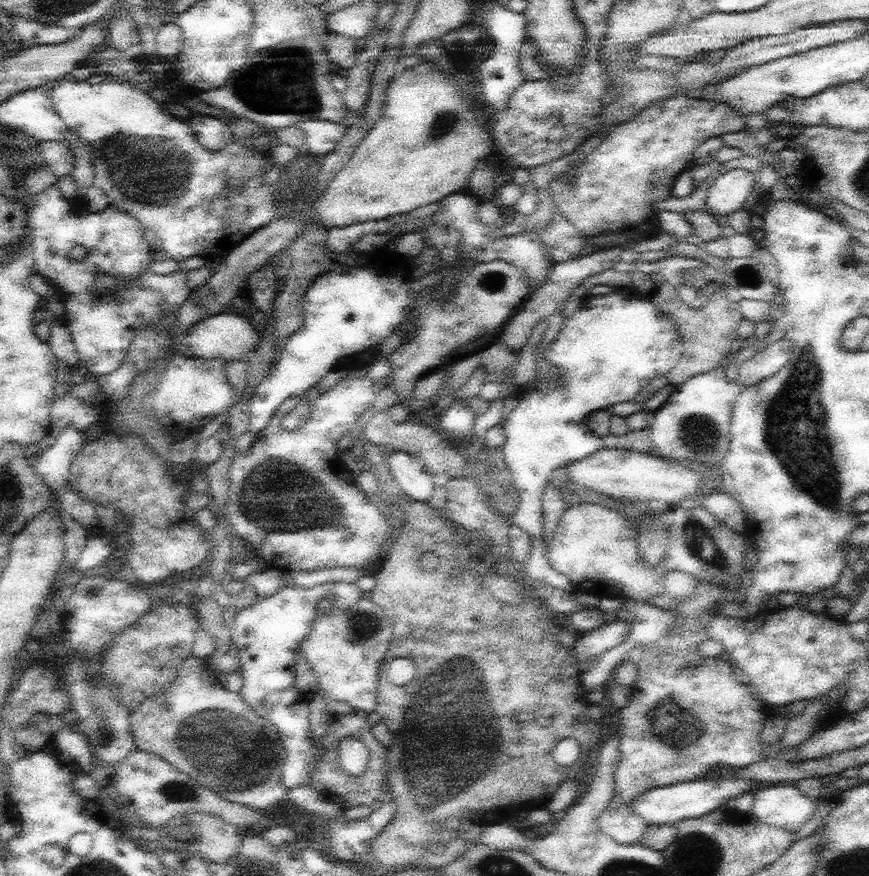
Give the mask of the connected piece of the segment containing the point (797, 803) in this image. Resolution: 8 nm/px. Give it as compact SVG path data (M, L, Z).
M780 783L754 791L752 814L760 821L796 833L814 816L817 802L794 783Z

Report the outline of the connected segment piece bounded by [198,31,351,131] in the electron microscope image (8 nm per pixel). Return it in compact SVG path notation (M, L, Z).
M314 31L306 38L285 40L282 44L260 50L224 86L202 92L198 98L211 106L228 109L236 117L249 118L275 131L305 120L342 123L351 115L347 110L344 93L332 85L335 73L326 46Z

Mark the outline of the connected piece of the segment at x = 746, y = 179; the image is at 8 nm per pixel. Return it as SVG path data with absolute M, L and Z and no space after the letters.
M744 168L730 169L718 176L707 192L710 214L724 220L727 214L742 208L746 198L757 189L757 178L758 174Z

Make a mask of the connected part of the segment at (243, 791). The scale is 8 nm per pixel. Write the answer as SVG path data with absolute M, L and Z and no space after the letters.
M206 657L187 658L179 666L177 677L163 693L148 697L137 706L130 717L134 743L137 749L165 758L171 766L188 774L232 803L252 807L256 811L270 809L288 800L288 787L282 781L287 753L272 721L260 716L244 700L241 692L230 692L214 676L214 668Z

